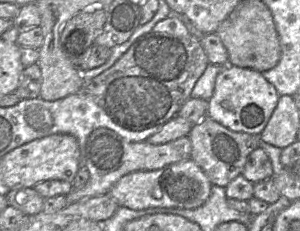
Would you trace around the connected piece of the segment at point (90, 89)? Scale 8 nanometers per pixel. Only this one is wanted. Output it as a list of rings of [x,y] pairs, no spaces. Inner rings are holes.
[[[149,32],[138,38],[110,68],[83,82],[77,94],[91,98],[117,123],[114,125],[122,129],[138,132],[153,127],[162,127],[175,118],[185,102],[191,98],[196,82],[208,65],[209,61],[200,37],[189,34],[176,38],[169,34]]]

